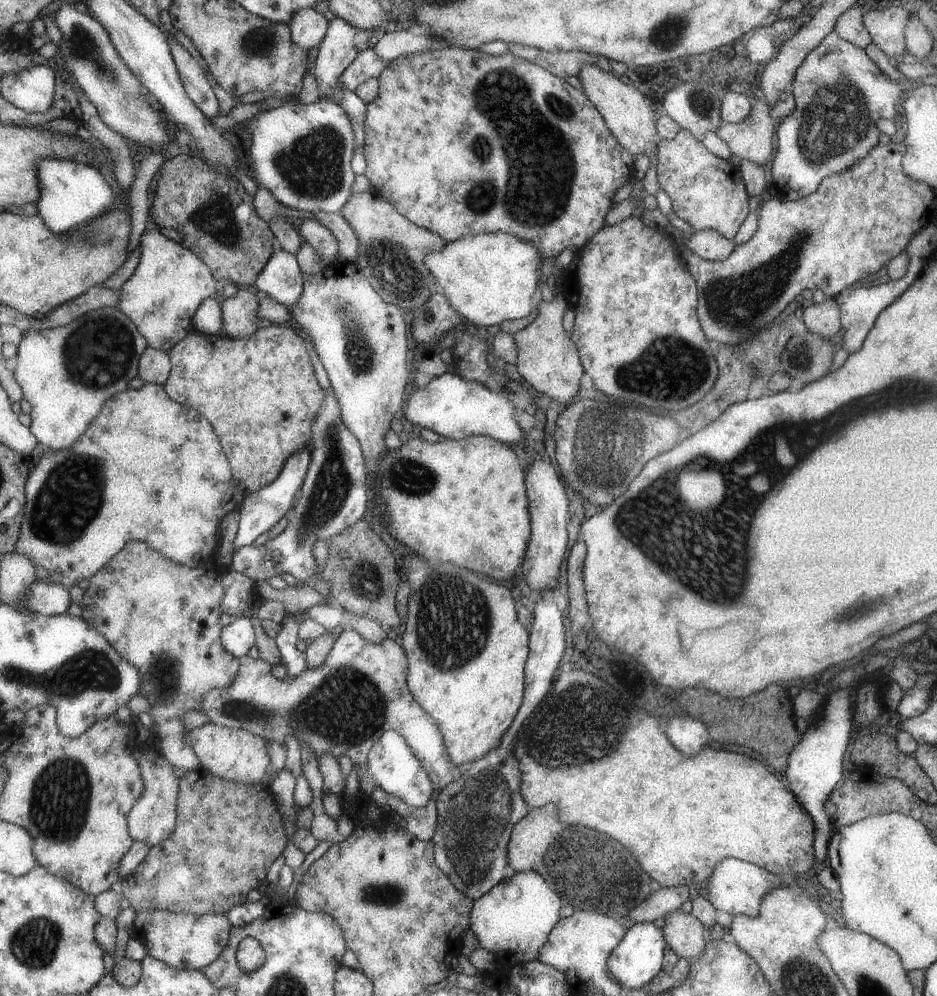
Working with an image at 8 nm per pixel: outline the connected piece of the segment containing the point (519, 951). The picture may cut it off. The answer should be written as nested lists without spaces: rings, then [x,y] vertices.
[[[516,871],[508,880],[503,880],[474,902],[469,928],[476,934],[478,946],[495,954],[500,966],[505,969],[536,960],[539,950],[547,943],[560,920],[563,904],[558,894],[539,872]]]

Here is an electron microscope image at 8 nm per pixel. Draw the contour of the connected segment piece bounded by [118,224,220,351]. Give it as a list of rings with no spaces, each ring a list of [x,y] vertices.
[[[152,224],[145,229],[140,237],[139,246],[141,255],[136,274],[123,288],[123,299],[118,307],[128,313],[140,328],[140,333],[146,338],[148,347],[169,351],[177,342],[180,342],[189,331],[194,330],[193,318],[199,304],[208,297],[214,296],[220,283],[214,278],[208,265],[189,248],[178,244],[160,233],[160,229]]]

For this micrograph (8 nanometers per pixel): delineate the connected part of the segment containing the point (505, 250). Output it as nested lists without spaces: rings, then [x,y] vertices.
[[[508,233],[468,235],[446,242],[441,251],[431,252],[424,259],[435,276],[438,292],[447,296],[464,321],[472,322],[479,329],[500,325],[504,320],[520,320],[532,312],[534,304],[528,302],[536,292],[540,262],[539,249]]]

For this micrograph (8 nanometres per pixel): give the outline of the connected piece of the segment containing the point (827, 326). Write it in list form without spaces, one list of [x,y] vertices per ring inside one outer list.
[[[827,297],[821,303],[806,304],[799,312],[810,332],[830,339],[841,328],[841,312],[833,297]]]

